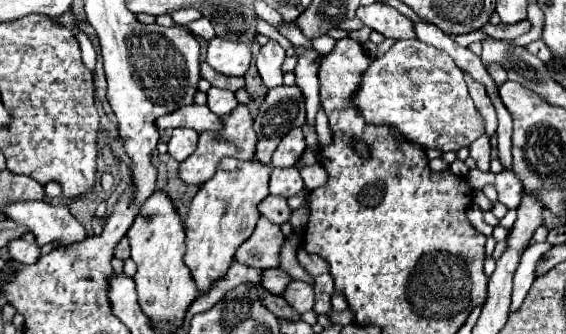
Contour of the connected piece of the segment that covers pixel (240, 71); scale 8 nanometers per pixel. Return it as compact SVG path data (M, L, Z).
M211 39L205 59L217 73L245 75L251 63L251 49L247 43L233 43L227 39Z

